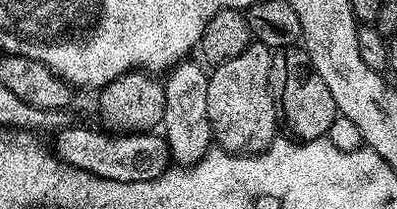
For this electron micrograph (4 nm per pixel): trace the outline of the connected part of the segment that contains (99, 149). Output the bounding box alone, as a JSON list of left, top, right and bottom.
[53,124,172,183]

